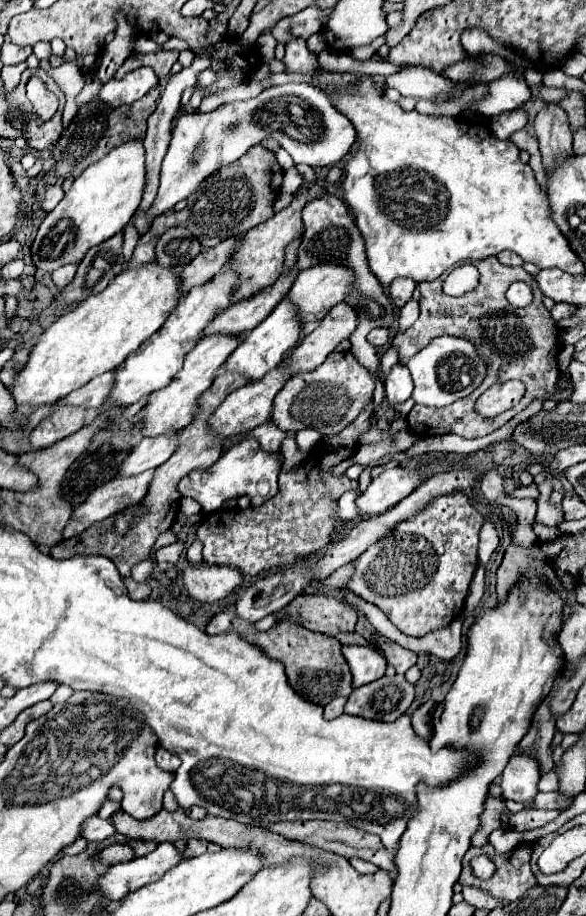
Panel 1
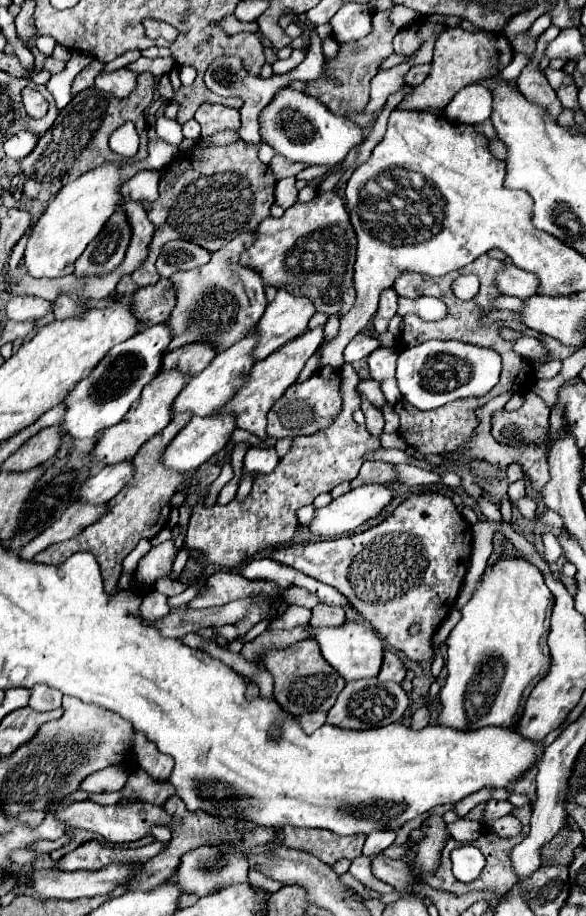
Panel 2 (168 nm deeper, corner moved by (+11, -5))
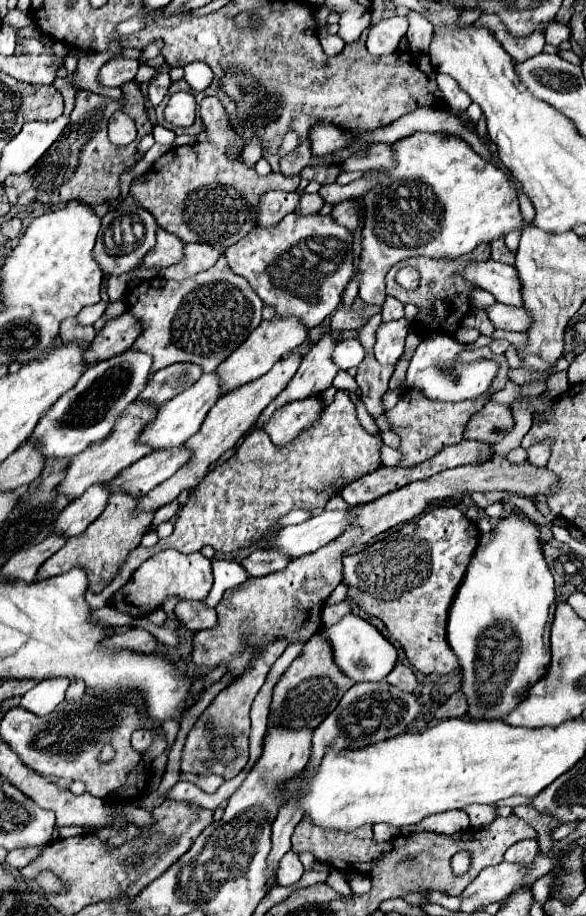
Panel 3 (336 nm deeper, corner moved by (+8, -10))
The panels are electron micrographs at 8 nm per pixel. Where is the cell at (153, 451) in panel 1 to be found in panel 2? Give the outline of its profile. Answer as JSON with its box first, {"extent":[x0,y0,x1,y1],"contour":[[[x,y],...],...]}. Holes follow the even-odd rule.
{"extent":[80,460,134,504],"contour":[[[122,460],[112,466],[104,466],[98,470],[96,476],[90,476],[86,484],[82,486],[80,500],[86,500],[90,504],[102,504],[114,498],[134,476],[134,462]]]}

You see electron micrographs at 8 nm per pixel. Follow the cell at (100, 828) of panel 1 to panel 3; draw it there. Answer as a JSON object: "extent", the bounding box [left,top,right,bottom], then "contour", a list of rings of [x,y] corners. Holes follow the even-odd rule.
{"extent":[5,847,43,869],"contour":[[[27,847],[27,849],[13,849],[7,853],[5,861],[9,867],[15,867],[15,869],[21,869],[25,865],[31,863],[31,859],[35,859],[39,853],[43,851],[43,847]]]}

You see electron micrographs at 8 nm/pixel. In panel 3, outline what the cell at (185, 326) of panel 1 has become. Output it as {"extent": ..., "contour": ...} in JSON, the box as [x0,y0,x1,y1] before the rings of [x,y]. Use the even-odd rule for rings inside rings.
{"extent":[27,349,151,459],"contour":[[[131,349],[89,367],[81,375],[77,385],[67,393],[63,393],[57,399],[57,403],[43,413],[43,417],[39,419],[37,427],[33,429],[27,441],[33,443],[43,453],[43,457],[69,459],[79,455],[91,443],[101,441],[109,435],[121,411],[125,411],[125,407],[139,397],[141,389],[145,389],[149,369],[151,369],[151,357]]]}

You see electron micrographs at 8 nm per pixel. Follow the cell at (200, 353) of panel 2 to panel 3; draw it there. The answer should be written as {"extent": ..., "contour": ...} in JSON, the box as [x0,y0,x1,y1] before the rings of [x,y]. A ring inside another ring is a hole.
{"extent":[137,363,203,407],"contour":[[[193,363],[169,365],[165,369],[157,371],[153,377],[149,377],[147,387],[141,391],[141,395],[137,399],[159,407],[161,403],[173,399],[175,395],[179,395],[181,391],[185,391],[193,383],[197,383],[197,379],[201,375],[203,375],[201,367],[193,367]]]}

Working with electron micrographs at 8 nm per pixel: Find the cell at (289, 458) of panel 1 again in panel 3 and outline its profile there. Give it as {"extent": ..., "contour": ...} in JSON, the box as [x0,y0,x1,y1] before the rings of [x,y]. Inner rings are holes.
{"extent":[137,355,301,511],"contour":[[[289,355],[289,357],[281,359],[279,363],[275,363],[263,377],[259,377],[255,381],[249,381],[247,385],[239,387],[239,391],[233,391],[225,397],[219,397],[217,403],[207,413],[205,421],[201,423],[201,429],[183,443],[183,447],[191,453],[191,459],[173,477],[169,477],[165,483],[157,485],[155,489],[151,489],[145,497],[141,497],[139,505],[137,505],[137,511],[157,511],[157,509],[173,503],[179,497],[179,493],[197,487],[205,479],[205,475],[209,471],[209,465],[215,463],[225,451],[233,449],[237,445],[237,441],[255,427],[261,411],[287,387],[287,383],[291,381],[291,377],[299,369],[299,365],[301,365],[301,357],[299,355]]]}

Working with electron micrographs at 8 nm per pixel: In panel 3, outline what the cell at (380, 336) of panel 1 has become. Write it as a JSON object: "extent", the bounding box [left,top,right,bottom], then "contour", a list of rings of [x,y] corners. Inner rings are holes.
{"extent":[331,337,365,371],"contour":[[[349,337],[349,339],[343,339],[343,341],[339,341],[335,345],[333,355],[331,355],[331,361],[339,369],[347,371],[351,367],[357,367],[363,361],[363,357],[365,357],[365,349],[361,347],[361,343],[357,339],[351,339]]]}

